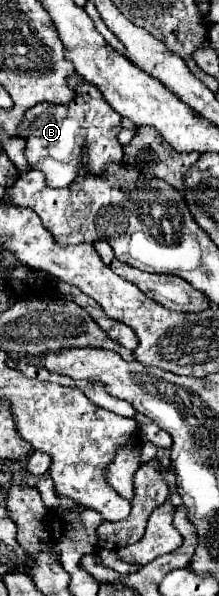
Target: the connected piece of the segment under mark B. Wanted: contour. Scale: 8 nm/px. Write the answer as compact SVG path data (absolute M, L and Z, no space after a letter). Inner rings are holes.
M86 80L78 82L78 98L74 98L74 102L70 102L66 106L34 106L34 108L26 110L26 114L22 118L22 134L20 134L20 138L26 140L24 156L32 168L38 168L46 174L48 186L66 188L78 176L80 168L84 166L82 164L84 158L88 158L88 172L92 172L92 174L100 174L104 170L104 166L110 162L122 162L122 144L118 142L118 134L122 130L120 120L122 120L122 116L118 112L110 110L110 106L100 98L100 90L94 84L90 84Z

